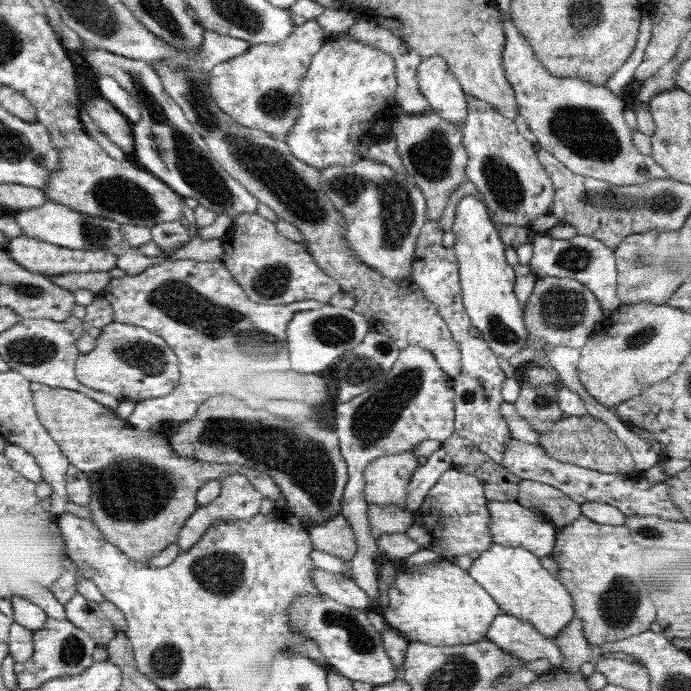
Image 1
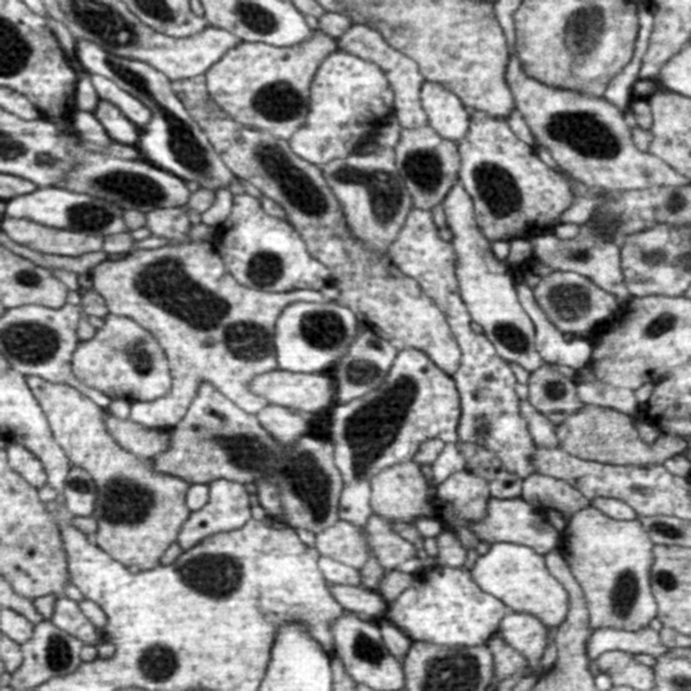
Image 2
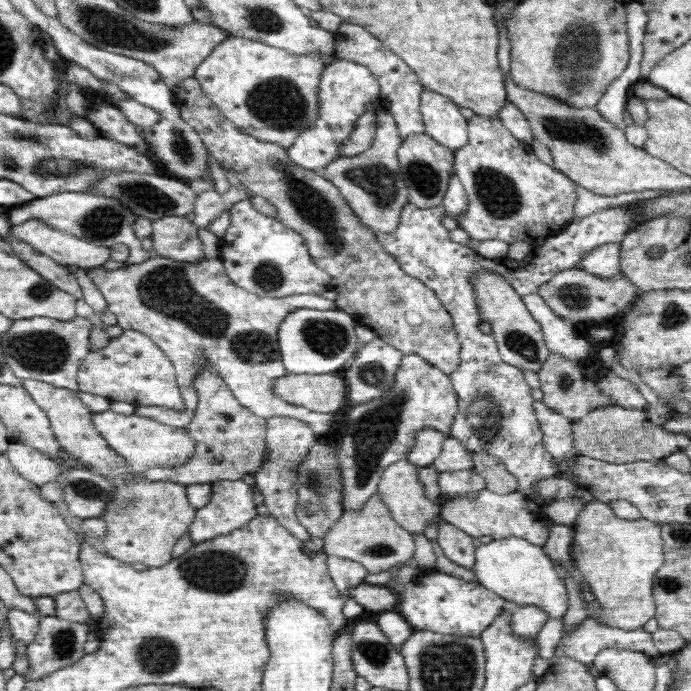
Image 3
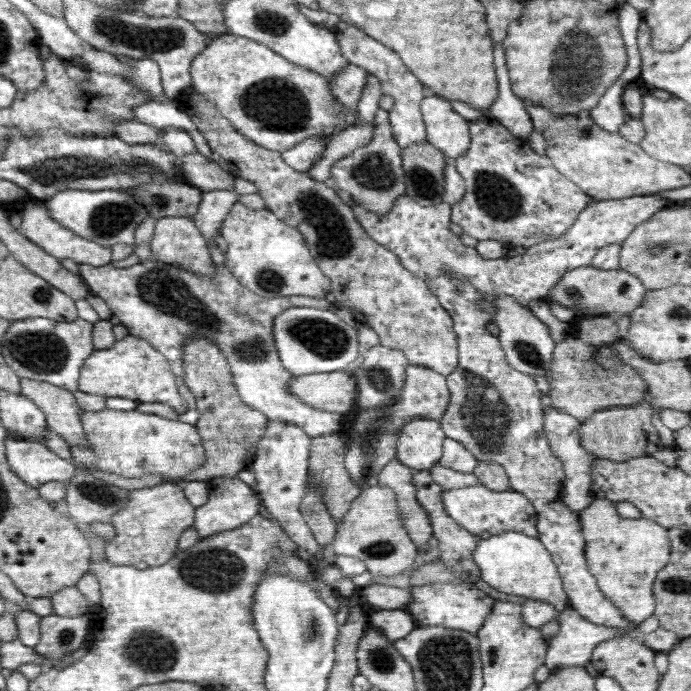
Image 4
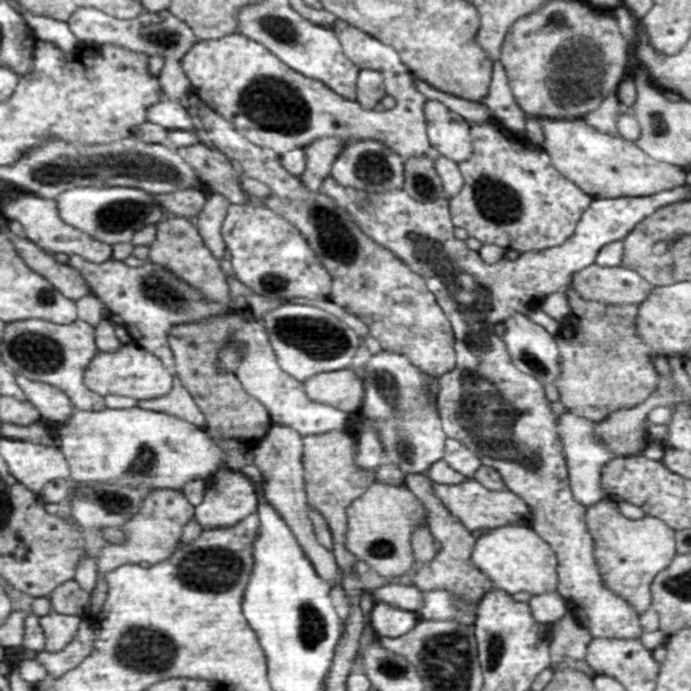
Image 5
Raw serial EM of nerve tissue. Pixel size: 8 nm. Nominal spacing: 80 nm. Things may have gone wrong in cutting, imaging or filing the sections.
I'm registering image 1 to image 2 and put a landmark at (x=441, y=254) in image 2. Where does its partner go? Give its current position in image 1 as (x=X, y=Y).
(x=452, y=260)

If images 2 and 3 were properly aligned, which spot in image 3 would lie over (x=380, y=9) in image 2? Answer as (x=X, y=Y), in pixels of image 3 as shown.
(x=378, y=11)

